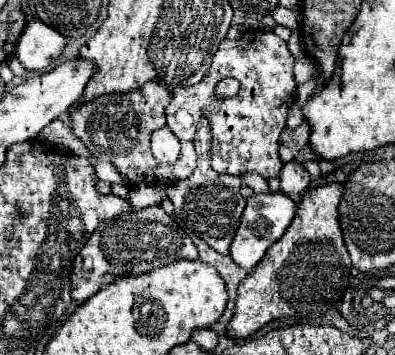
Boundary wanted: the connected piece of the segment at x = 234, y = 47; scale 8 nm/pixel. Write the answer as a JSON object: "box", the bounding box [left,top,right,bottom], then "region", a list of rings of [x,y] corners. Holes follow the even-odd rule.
{"box":[155,31,297,185],"region":[[[247,31],[243,33],[239,39],[223,39],[219,43],[217,53],[213,55],[213,63],[209,73],[205,75],[205,79],[193,87],[177,87],[173,89],[173,99],[165,109],[167,115],[167,125],[169,129],[175,133],[175,137],[181,141],[181,155],[173,165],[157,165],[155,167],[155,179],[159,185],[173,185],[177,181],[187,179],[197,163],[197,155],[195,155],[195,147],[193,147],[193,135],[195,135],[195,127],[199,123],[199,119],[207,119],[211,123],[211,131],[213,131],[213,143],[211,143],[211,167],[219,174],[243,175],[243,173],[259,173],[265,179],[271,177],[279,177],[279,171],[283,167],[283,161],[279,159],[277,153],[277,141],[281,131],[285,129],[287,123],[287,109],[293,103],[293,95],[297,93],[297,85],[293,79],[293,57],[287,49],[287,43],[281,41],[275,33],[271,31]],[[225,77],[235,77],[241,85],[239,93],[235,97],[225,97],[219,99],[215,97],[215,87],[221,79]]]}

